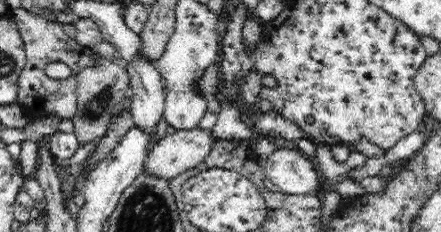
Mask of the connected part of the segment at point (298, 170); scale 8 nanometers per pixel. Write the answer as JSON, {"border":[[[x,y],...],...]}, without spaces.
{"border":[[[280,144],[279,150],[267,158],[263,171],[281,193],[288,195],[314,194],[320,182],[315,162],[287,145]]]}

